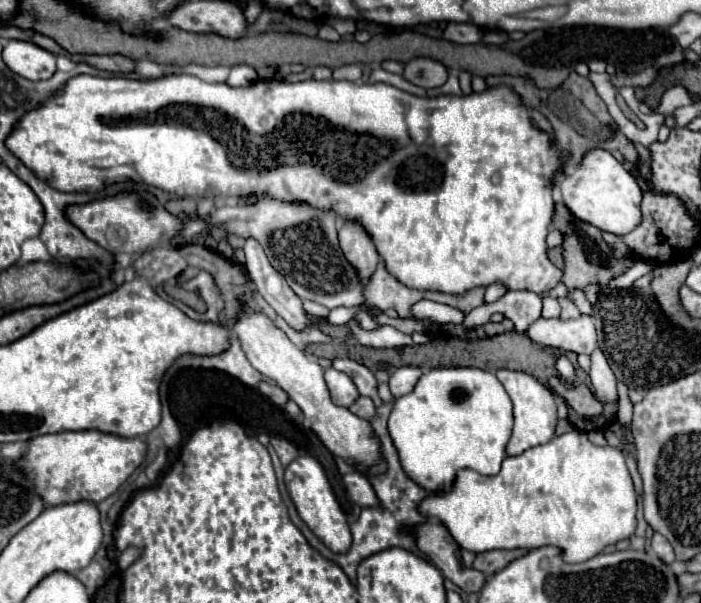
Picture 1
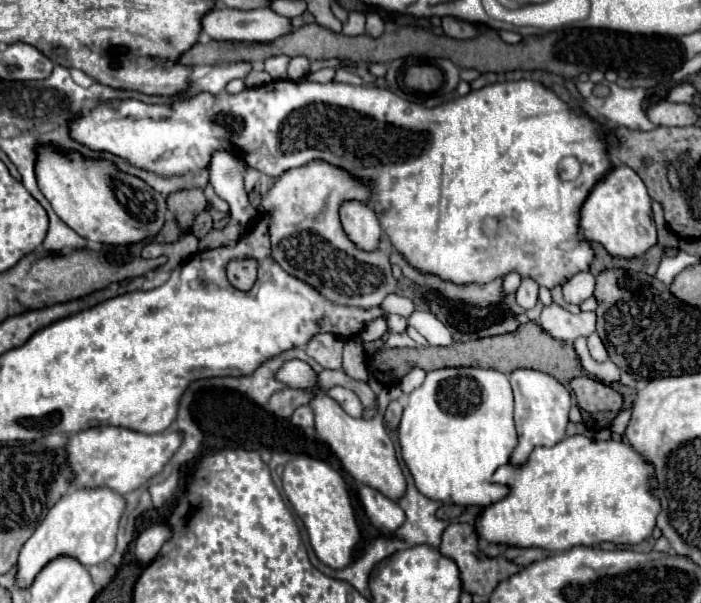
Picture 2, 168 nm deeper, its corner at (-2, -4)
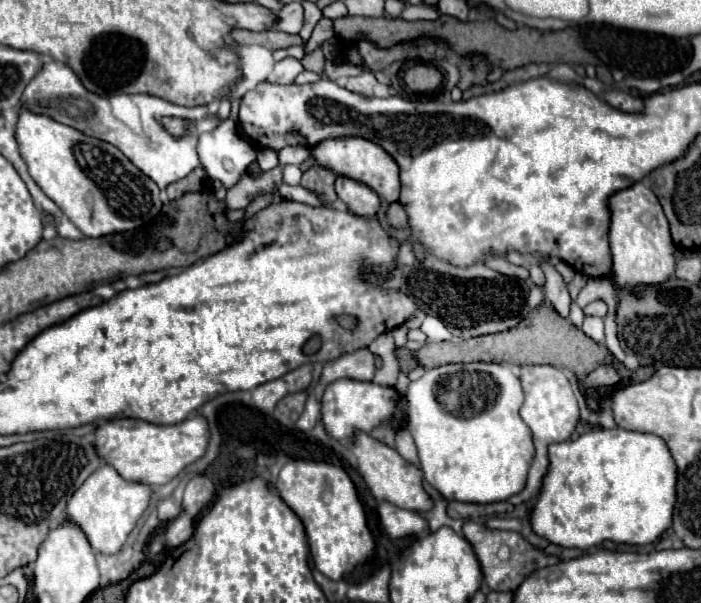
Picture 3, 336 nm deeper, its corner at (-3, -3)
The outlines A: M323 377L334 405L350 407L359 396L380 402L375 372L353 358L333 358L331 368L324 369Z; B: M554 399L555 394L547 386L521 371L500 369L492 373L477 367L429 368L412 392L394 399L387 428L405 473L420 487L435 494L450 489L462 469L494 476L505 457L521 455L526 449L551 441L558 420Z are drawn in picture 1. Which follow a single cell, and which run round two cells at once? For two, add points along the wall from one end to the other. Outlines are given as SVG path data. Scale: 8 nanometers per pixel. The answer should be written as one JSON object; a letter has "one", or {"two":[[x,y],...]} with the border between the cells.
{"A":{"two":[[331,368],[333,367],[343,372],[353,382],[359,395]]},"B":{"two":[[495,373],[512,405],[512,430],[505,444],[507,455]]}}

